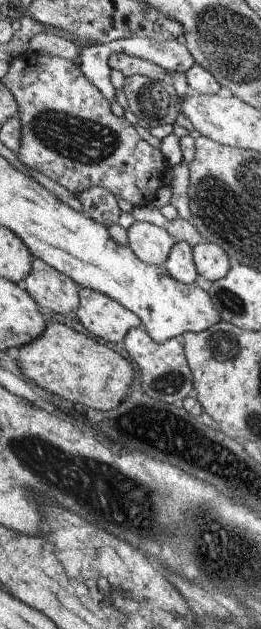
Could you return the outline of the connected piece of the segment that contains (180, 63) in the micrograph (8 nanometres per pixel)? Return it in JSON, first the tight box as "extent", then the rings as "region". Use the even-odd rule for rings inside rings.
{"extent":[109,38,196,73],"region":[[[125,38],[109,43],[112,53],[126,53],[157,64],[167,73],[187,73],[196,61],[187,49],[185,42],[179,40],[155,41],[151,38]]]}

